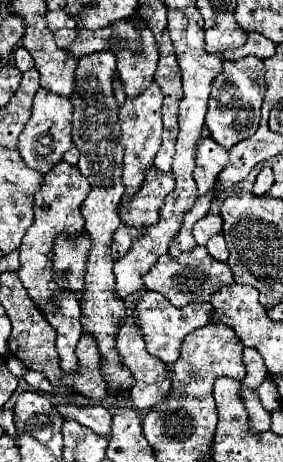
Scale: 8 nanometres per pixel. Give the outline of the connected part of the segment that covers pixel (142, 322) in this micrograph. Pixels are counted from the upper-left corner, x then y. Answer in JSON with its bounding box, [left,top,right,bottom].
[135,290,213,364]

